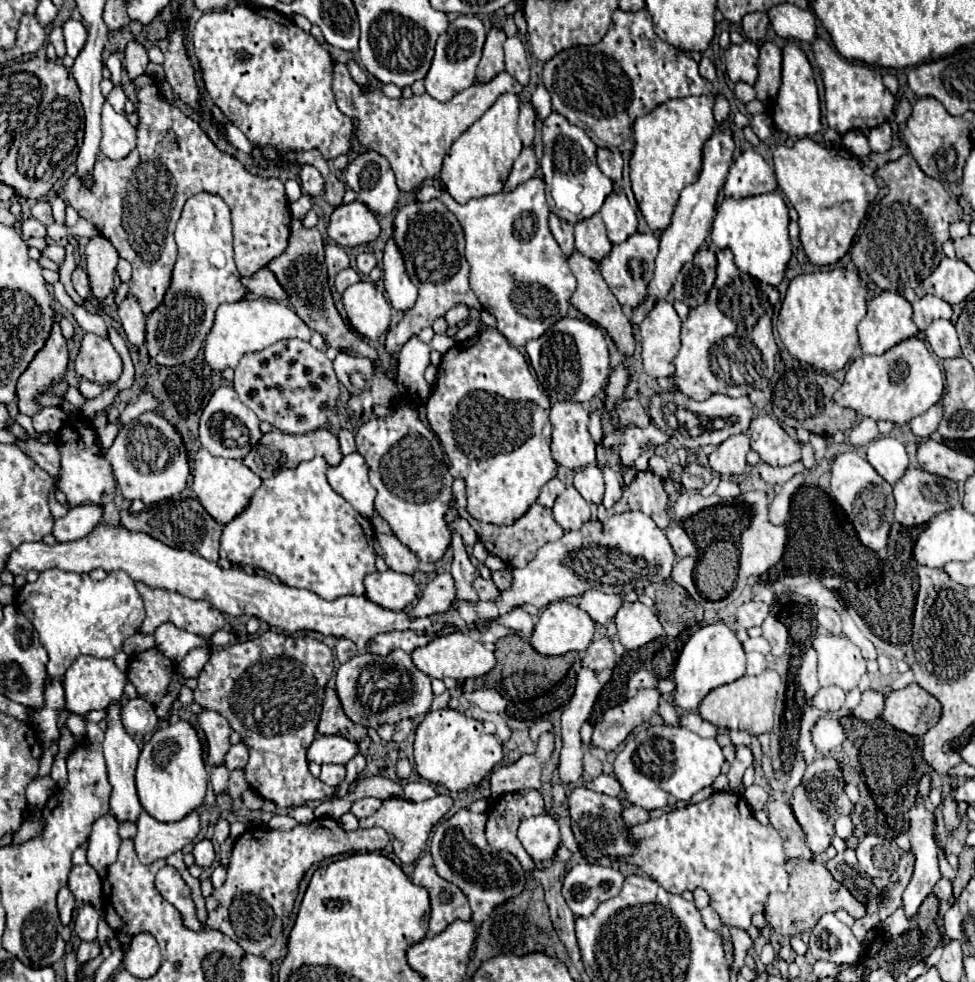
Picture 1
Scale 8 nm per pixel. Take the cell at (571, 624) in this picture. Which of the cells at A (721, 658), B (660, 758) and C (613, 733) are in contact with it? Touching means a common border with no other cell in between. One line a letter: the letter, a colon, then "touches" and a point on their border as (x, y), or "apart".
A: apart
B: apart
C: apart

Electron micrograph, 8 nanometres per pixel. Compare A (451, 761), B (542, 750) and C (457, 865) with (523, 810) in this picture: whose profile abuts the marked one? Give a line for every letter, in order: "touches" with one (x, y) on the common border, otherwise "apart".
A: apart
B: touches (516, 791)
C: touches (499, 849)

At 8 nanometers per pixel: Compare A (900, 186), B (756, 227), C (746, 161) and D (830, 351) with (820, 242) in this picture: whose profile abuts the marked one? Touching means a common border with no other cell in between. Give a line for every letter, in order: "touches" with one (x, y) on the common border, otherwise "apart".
A: touches (860, 227)
B: touches (784, 197)
C: touches (776, 178)
D: touches (826, 265)

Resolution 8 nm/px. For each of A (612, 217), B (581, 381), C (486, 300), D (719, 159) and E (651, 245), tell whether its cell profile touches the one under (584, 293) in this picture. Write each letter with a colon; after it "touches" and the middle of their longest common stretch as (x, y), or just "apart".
A: apart
B: touches (595, 323)
C: touches (575, 280)
D: touches (632, 324)
E: touches (610, 289)

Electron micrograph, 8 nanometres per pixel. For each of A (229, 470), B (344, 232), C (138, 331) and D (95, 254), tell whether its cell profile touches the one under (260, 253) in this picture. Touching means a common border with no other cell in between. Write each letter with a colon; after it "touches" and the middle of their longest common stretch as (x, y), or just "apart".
A: apart
B: apart
C: touches (138, 304)
D: touches (110, 243)

